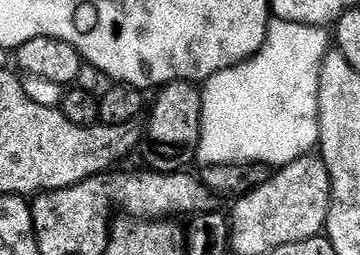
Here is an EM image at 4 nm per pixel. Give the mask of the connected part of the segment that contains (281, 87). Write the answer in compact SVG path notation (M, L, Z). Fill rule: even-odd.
M279 20L279 21L276 21L276 22L275 22L275 23L274 23L274 26L273 26L273 33L272 33L272 34L271 34L271 35L270 35L270 38L269 38L269 45L268 45L268 46L267 46L267 47L266 47L266 49L264 49L264 50L263 50L263 51L262 51L262 53L260 53L260 54L259 54L259 55L258 55L258 56L256 56L256 57L254 57L254 58L251 58L251 59L249 59L249 61L248 61L248 62L241 62L241 63L239 63L239 65L237 65L237 66L231 66L231 67L230 67L230 69L228 69L228 70L222 70L222 71L221 71L221 73L220 73L220 74L214 74L214 76L212 76L212 77L211 77L211 78L208 78L208 79L207 79L207 81L206 81L206 83L205 83L205 91L204 91L204 103L203 103L203 135L202 135L202 136L201 136L201 140L200 140L200 141L199 141L199 148L198 148L198 151L197 151L197 158L198 158L198 161L200 161L200 160L201 160L201 161L203 161L203 162L207 162L207 163L206 163L206 165L207 165L207 166L208 166L208 167L213 167L213 166L238 166L238 165L240 165L240 164L262 164L262 165L264 165L264 166L266 166L266 167L268 167L268 168L282 168L282 167L285 167L285 166L288 166L288 164L289 164L289 163L291 163L291 162L296 162L296 160L297 160L297 159L298 159L298 158L302 158L302 157L304 157L304 156L307 156L307 155L310 155L310 154L311 154L311 153L312 153L312 151L314 151L314 150L311 150L311 149L313 149L313 148L314 148L314 146L315 146L315 149L316 149L316 147L318 147L318 146L319 146L319 145L320 145L320 142L321 142L321 129L320 129L320 125L319 125L319 84L318 84L318 81L315 81L315 80L317 80L317 79L318 79L318 78L320 78L320 76L322 76L322 74L323 74L323 61L324 61L324 60L326 60L326 59L327 59L327 56L328 56L328 53L329 53L329 51L330 51L330 50L331 50L331 49L332 49L332 46L333 46L333 38L332 38L332 35L331 35L331 38L330 38L330 36L329 36L329 35L327 35L327 33L328 33L328 31L327 31L327 30L326 30L326 29L324 29L324 27L321 27L321 26L306 26L306 24L305 24L305 23L297 23L297 22L282 22L282 21L280 21L280 20ZM310 70L311 70L311 74L312 74L312 79L315 79L315 80L311 80L311 82L291 82L291 81L293 81L293 80L294 80L294 78L295 78L295 73L299 73L299 74L307 74L307 73L309 73L309 72L310 72Z

